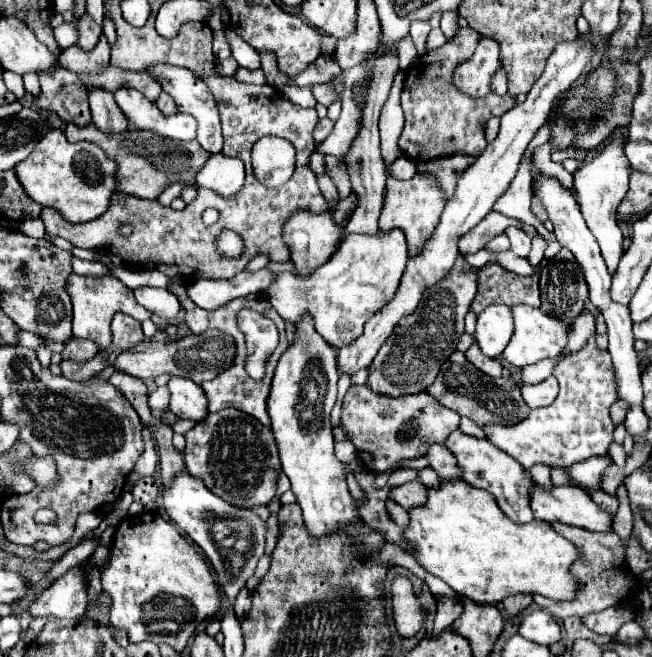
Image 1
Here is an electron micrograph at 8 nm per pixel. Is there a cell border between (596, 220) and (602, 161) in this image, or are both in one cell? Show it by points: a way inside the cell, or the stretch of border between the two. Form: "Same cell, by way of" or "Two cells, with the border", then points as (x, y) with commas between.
Same cell, by way of (593, 191)

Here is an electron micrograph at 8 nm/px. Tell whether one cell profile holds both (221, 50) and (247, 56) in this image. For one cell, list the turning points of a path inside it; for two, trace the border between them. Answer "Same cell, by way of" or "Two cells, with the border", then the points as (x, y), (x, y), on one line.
Two cells, with the border (224, 31), (225, 40), (229, 43), (229, 46), (231, 47), (232, 56)

